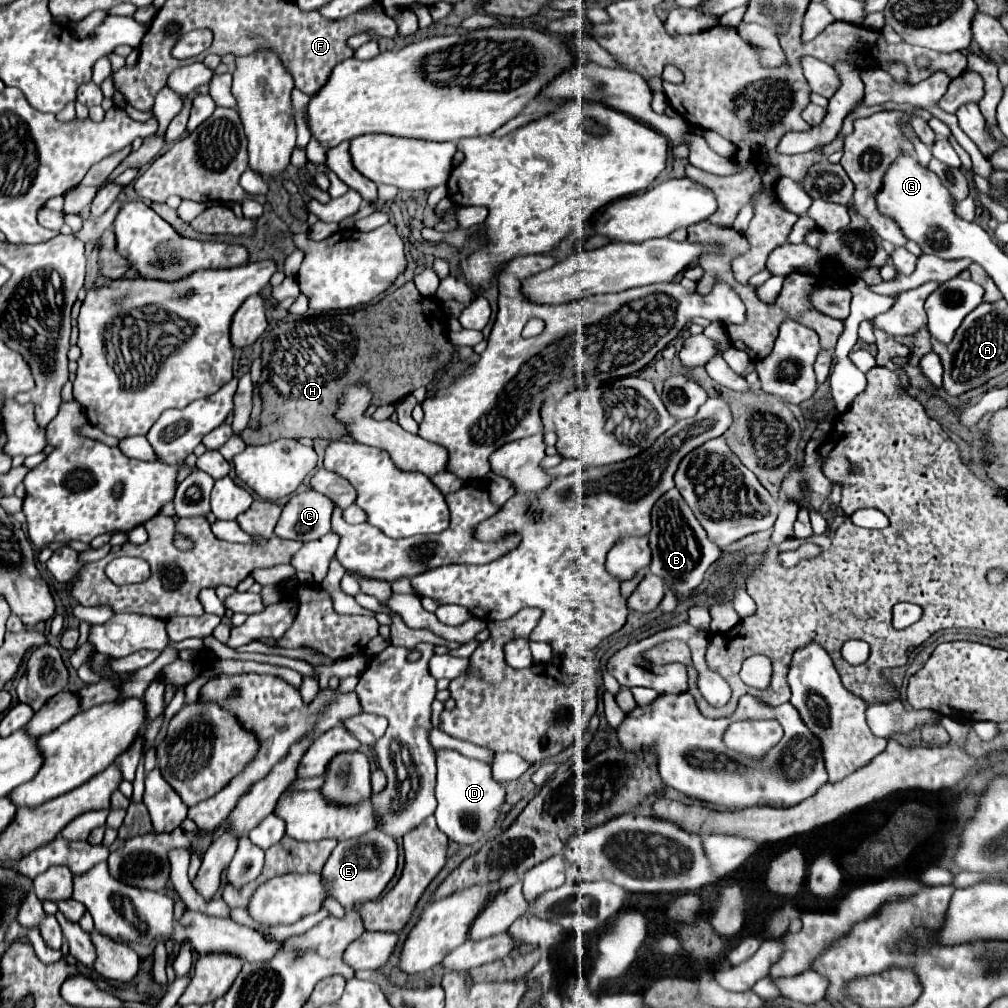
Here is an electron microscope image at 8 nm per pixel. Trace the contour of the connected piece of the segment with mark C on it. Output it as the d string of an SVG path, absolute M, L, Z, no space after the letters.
M313 489L297 493L285 503L275 527L275 535L303 543L319 539L331 531L333 509L333 501Z

